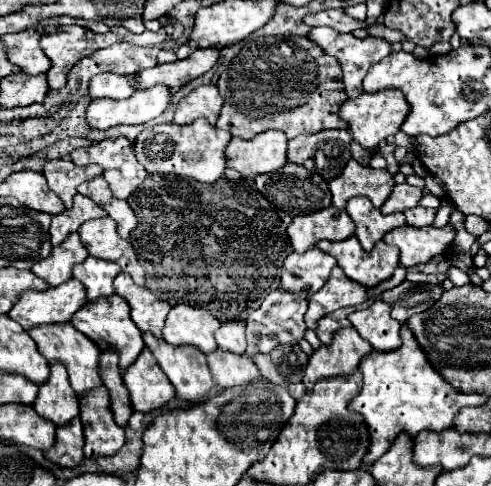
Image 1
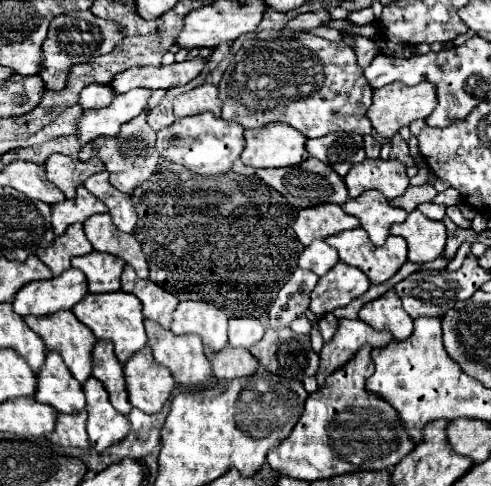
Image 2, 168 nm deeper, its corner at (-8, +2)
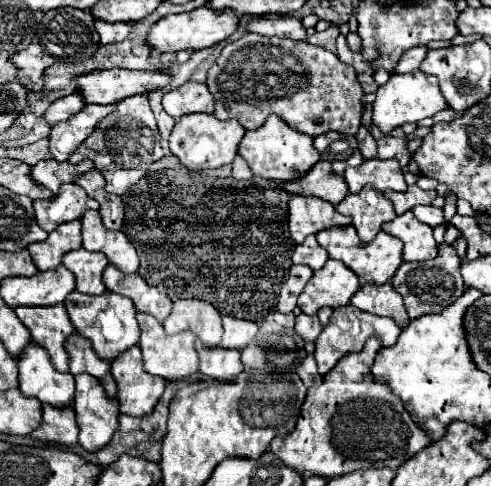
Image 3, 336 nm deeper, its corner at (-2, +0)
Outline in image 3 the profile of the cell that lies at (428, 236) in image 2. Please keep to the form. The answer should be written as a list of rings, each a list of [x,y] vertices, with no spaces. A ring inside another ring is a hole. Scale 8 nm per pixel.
[[[404,212],[402,216],[384,222],[382,230],[404,242],[402,256],[406,262],[422,262],[438,254],[438,244],[432,236],[432,228],[424,222],[418,222],[418,218],[414,218],[412,212]]]

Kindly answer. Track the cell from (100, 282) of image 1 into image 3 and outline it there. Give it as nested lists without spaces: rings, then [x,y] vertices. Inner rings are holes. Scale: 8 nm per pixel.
[[[84,248],[72,250],[62,256],[62,264],[76,276],[76,290],[82,294],[104,294],[102,272],[108,260],[102,252],[86,252]]]

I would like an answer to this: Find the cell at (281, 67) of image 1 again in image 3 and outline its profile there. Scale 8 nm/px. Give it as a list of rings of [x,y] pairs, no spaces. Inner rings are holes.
[[[244,34],[240,40],[224,46],[222,54],[208,68],[206,86],[212,92],[216,102],[214,116],[218,120],[236,118],[246,130],[260,128],[270,114],[278,114],[294,130],[306,132],[310,136],[320,136],[328,130],[336,130],[342,134],[356,134],[362,124],[360,98],[364,92],[354,74],[354,68],[340,62],[336,54],[324,48],[312,46],[304,40],[262,38],[260,34]]]

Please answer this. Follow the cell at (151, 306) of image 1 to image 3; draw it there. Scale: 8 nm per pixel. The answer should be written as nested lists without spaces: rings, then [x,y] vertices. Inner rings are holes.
[[[108,264],[108,268],[104,270],[104,284],[110,292],[128,296],[134,302],[138,312],[152,314],[160,322],[170,314],[170,308],[172,308],[170,298],[166,294],[158,292],[156,288],[148,286],[140,278],[140,274],[124,274],[116,266]]]

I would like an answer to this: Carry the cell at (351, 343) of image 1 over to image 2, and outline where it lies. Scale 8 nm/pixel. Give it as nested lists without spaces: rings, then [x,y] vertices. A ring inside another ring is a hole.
[[[340,320],[340,328],[334,334],[334,338],[330,342],[324,344],[322,352],[320,352],[320,370],[318,370],[318,386],[324,386],[324,378],[326,374],[336,372],[340,366],[344,366],[348,360],[354,358],[354,354],[364,346],[372,346],[372,348],[384,348],[388,342],[392,340],[392,336],[388,336],[388,332],[376,332],[374,328],[368,328],[368,324],[364,324],[362,320]]]

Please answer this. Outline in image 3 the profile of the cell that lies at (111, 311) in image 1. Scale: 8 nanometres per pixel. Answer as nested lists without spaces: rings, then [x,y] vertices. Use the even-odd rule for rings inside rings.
[[[70,292],[64,300],[64,306],[68,310],[68,316],[80,336],[90,340],[92,350],[104,358],[114,360],[118,354],[126,352],[130,346],[134,346],[140,338],[140,330],[136,324],[136,310],[130,298],[116,294],[116,292],[104,292],[102,296],[86,296],[82,292]]]

